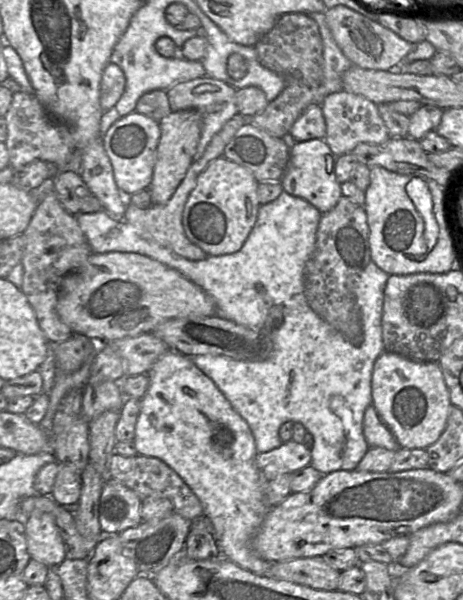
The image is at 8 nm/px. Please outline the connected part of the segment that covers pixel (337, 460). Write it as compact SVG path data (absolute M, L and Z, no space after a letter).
M283 190L282 193L278 196L278 198L276 198L274 201L267 204L262 204L260 206L256 223L239 251L221 256L208 256L204 260L186 259L175 254L170 249L158 243L143 238L138 234L138 232L131 224L129 224L126 221L114 220L105 210L87 214L80 212L73 215L75 216L81 230L83 231L94 253L101 254L108 252L133 252L151 257L173 269L176 269L189 280L191 280L193 283L195 283L197 286L199 286L201 289L203 289L208 295L210 295L216 304L217 316L231 320L237 324L244 325L252 329L260 329L261 327L273 327L273 349L269 357L264 361L238 361L225 356L208 354L197 355L191 358L195 366L215 383L217 388L230 402L233 409L246 421L254 436L255 445L258 453L269 452L275 448L278 448L283 443L279 436L279 429L282 424L284 424L287 421L300 422L305 426L307 431L313 435L314 438L314 444L311 449L312 457L310 465L312 467L314 467L322 475L331 473L333 471L355 470L357 468L359 462L369 449L369 446L363 434L363 417L366 408L372 404L371 380L374 363L379 357L379 355L385 351L382 339L382 312L384 290L389 274L383 271L381 268L379 268L373 261L370 261L358 277L358 281L355 284L355 299L361 314L364 340L359 347L353 346L344 338L344 336L339 331L334 329L330 324L324 321L311 309L305 297L305 267L315 250L316 233L322 215L322 213L315 206L313 206L305 199L290 195L289 193Z

